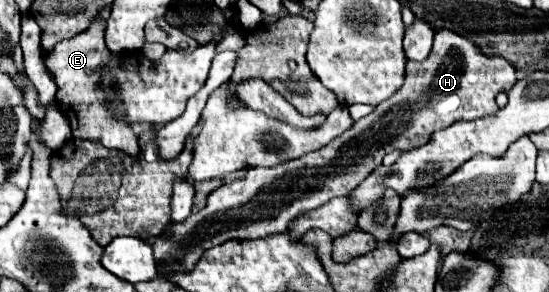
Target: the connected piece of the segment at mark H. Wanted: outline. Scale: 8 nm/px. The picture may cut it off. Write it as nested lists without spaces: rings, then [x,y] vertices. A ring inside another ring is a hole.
[[[441,29],[435,33],[433,49],[425,61],[407,61],[403,87],[395,95],[391,95],[391,99],[379,103],[367,117],[359,119],[351,129],[335,137],[323,149],[315,153],[307,153],[299,159],[281,163],[277,167],[251,167],[243,179],[235,179],[231,183],[223,183],[221,187],[217,187],[207,197],[207,205],[199,213],[193,213],[183,223],[167,225],[171,233],[167,235],[167,229],[165,229],[165,235],[153,241],[155,261],[165,263],[169,267],[167,269],[169,273],[183,273],[183,271],[191,271],[195,263],[199,261],[199,257],[215,245],[221,245],[231,239],[257,239],[257,237],[267,237],[271,233],[283,233],[287,231],[289,223],[295,217],[299,217],[299,213],[313,211],[325,205],[333,197],[349,195],[373,169],[381,165],[381,159],[387,153],[395,149],[409,151],[409,149],[421,147],[429,141],[431,133],[445,129],[459,119],[471,121],[483,115],[497,113],[499,107],[495,103],[495,95],[501,91],[509,91],[515,85],[515,81],[517,81],[515,69],[509,61],[505,61],[503,57],[487,57],[465,37],[453,31]]]

